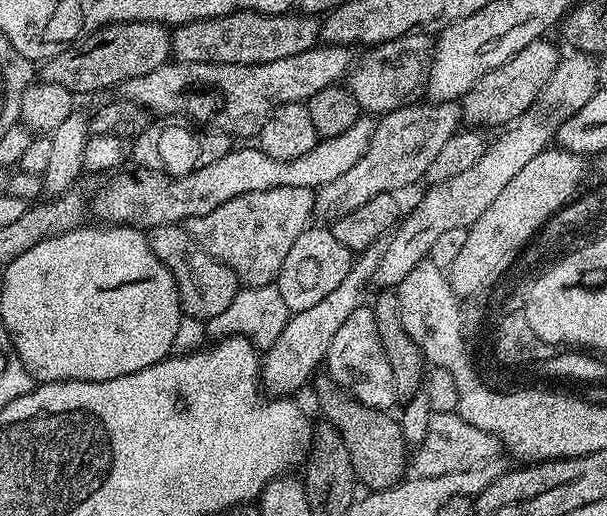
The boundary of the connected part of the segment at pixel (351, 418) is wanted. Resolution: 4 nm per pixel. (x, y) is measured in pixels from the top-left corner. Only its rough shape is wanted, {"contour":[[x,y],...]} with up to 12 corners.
{"contour":[[319,375],[323,417],[344,438],[357,483],[401,484],[408,445],[389,411]]}

